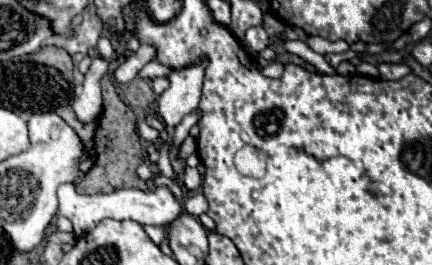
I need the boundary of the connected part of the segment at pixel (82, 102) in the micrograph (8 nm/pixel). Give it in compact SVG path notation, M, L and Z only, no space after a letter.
M93 56L93 64L83 80L83 90L73 104L73 110L81 122L89 122L101 114L101 78L107 70L109 64L101 56Z

